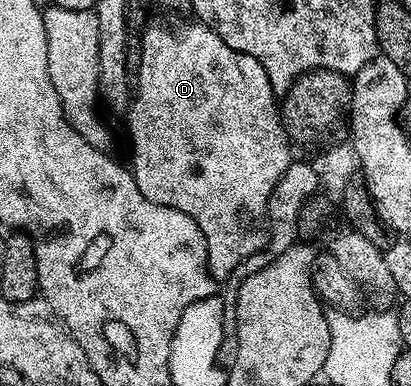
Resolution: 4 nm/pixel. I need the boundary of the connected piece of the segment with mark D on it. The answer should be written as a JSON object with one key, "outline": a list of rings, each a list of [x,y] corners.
{"outline":[[[153,23],[144,28],[139,37],[141,39],[140,73],[137,76],[135,73],[134,95],[131,97],[130,107],[126,113],[128,136],[132,139],[130,171],[136,180],[138,190],[142,190],[142,194],[147,200],[162,206],[170,206],[174,210],[182,210],[182,214],[190,214],[190,218],[194,218],[194,222],[198,222],[198,230],[202,230],[202,234],[206,238],[208,273],[211,274],[213,280],[223,282],[224,279],[227,281],[231,277],[234,269],[245,263],[243,260],[250,259],[255,252],[263,250],[264,243],[266,245],[269,243],[270,232],[266,227],[268,200],[278,186],[278,178],[282,178],[282,174],[286,174],[288,165],[293,163],[294,156],[288,149],[290,141],[284,124],[280,120],[278,94],[270,86],[270,78],[266,78],[266,70],[262,70],[262,62],[258,62],[258,58],[254,58],[250,54],[242,54],[238,50],[226,46],[226,42],[222,42],[222,38],[218,38],[218,34],[214,34],[214,30],[210,30],[204,24],[191,23],[185,28],[163,28],[162,25]]]}

